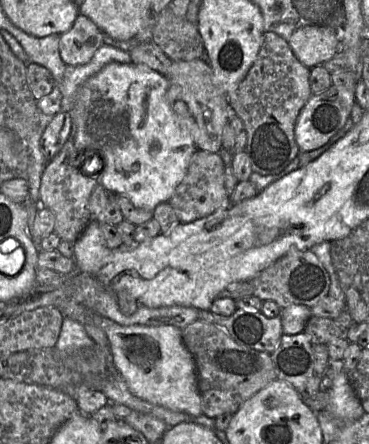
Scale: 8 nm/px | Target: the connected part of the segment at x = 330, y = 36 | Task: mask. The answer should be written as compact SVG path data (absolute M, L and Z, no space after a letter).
M312 25L296 29L288 44L296 58L308 68L330 60L340 47L335 29Z

